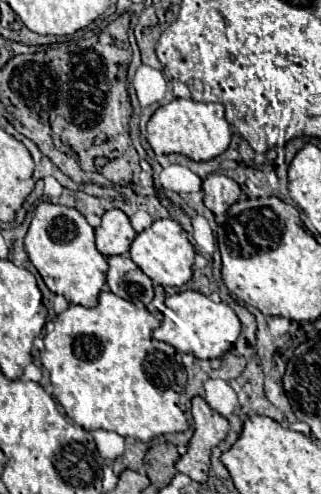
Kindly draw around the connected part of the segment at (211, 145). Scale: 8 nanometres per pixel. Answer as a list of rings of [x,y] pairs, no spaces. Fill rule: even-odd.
[[[176,98],[160,106],[148,120],[146,134],[156,154],[184,154],[192,160],[210,160],[222,154],[232,138],[230,124],[224,118],[224,106],[214,102],[194,102]]]

